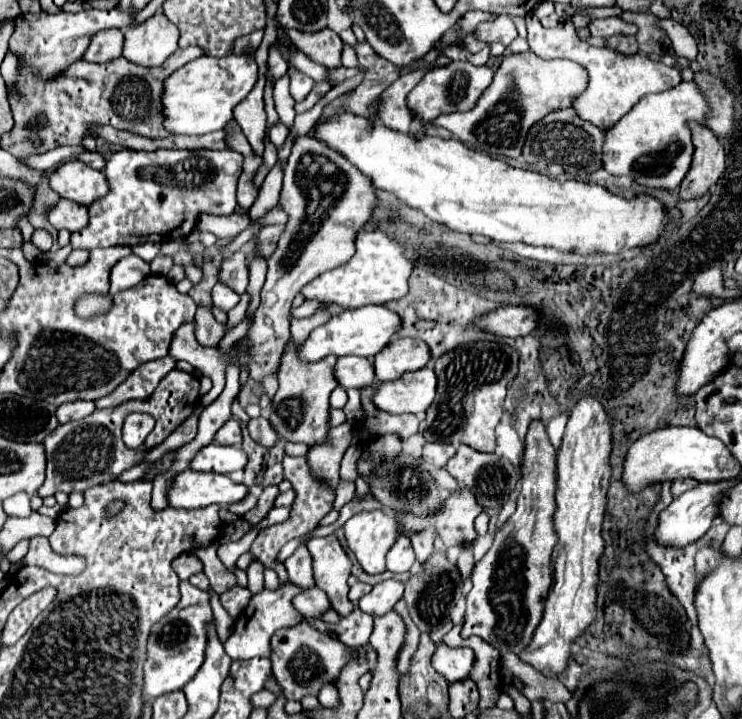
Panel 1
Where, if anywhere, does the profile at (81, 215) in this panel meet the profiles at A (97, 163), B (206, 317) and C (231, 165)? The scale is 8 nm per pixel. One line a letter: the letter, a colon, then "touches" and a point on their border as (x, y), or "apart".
A: apart
B: apart
C: touches (87, 222)

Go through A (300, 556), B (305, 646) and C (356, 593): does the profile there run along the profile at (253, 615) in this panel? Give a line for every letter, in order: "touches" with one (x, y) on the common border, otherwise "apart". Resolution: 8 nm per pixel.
A: touches (296, 585)
B: touches (276, 631)
C: apart

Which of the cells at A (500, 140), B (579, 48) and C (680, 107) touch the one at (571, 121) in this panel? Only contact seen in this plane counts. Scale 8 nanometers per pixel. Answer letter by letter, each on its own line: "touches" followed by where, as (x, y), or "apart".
A: touches (539, 120)
B: touches (585, 120)
C: touches (601, 149)

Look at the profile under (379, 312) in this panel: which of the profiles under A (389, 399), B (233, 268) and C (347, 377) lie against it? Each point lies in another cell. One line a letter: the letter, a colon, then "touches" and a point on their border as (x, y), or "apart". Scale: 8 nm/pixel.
A: apart
B: apart
C: touches (355, 356)

